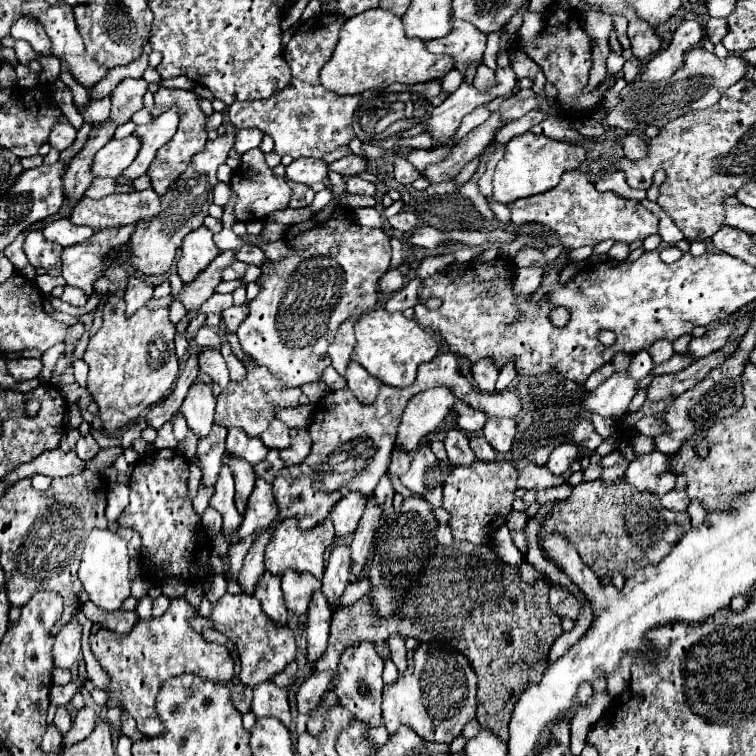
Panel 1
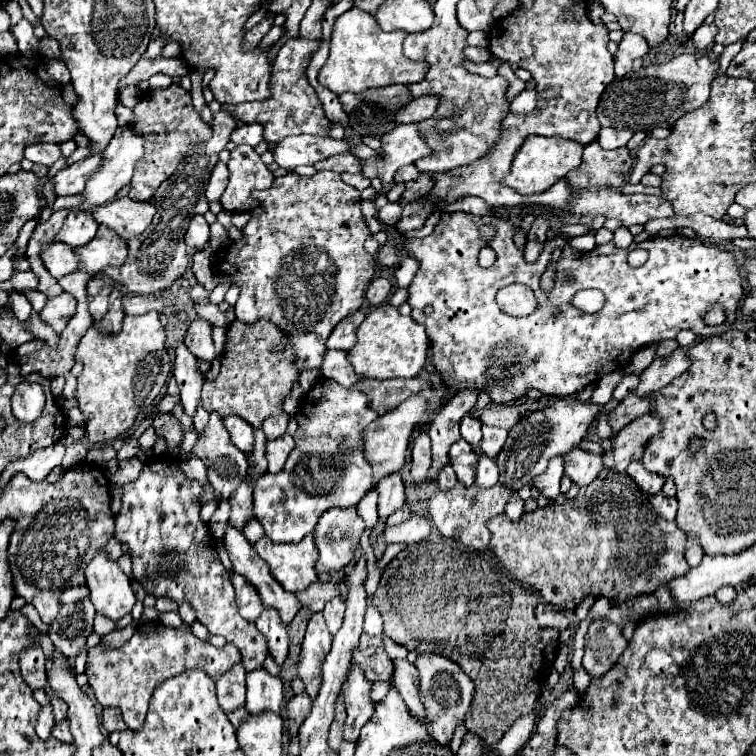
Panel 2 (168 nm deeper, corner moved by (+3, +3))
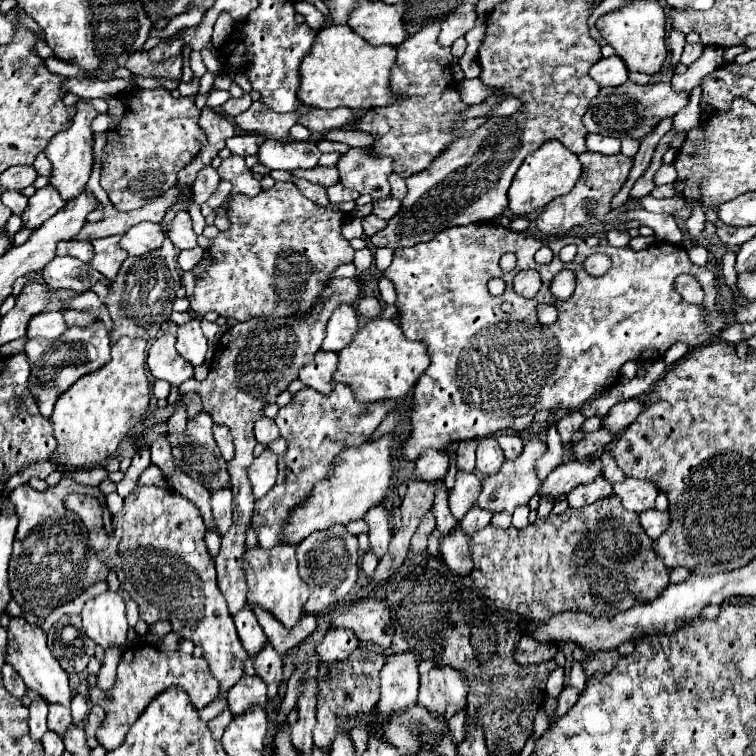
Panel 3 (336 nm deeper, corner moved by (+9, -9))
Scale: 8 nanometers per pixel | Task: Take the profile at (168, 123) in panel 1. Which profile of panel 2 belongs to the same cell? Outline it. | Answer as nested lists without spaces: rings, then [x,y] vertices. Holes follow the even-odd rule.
[[[123,126],[123,128],[117,128],[117,132],[113,134],[113,140],[107,144],[105,152],[103,152],[103,164],[101,168],[89,178],[87,182],[87,188],[83,190],[85,194],[85,202],[79,206],[79,210],[91,210],[95,206],[101,206],[109,200],[113,200],[117,196],[117,192],[131,182],[133,178],[133,170],[135,170],[135,164],[141,160],[141,154],[145,154],[145,136],[133,132],[131,126]]]

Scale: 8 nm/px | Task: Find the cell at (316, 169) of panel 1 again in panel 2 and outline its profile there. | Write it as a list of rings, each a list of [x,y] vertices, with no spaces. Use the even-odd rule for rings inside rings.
[[[289,136],[281,140],[275,150],[275,162],[285,168],[293,170],[301,164],[313,166],[319,160],[327,160],[333,154],[345,154],[351,146],[347,140],[333,140],[329,136]]]

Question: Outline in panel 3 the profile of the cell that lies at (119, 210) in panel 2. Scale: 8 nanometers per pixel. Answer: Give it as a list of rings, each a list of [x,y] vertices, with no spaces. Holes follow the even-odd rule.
[[[143,222],[143,224],[137,224],[137,226],[129,228],[123,234],[119,244],[129,252],[129,256],[143,256],[143,254],[147,254],[151,250],[161,248],[163,232],[161,232],[159,224]]]

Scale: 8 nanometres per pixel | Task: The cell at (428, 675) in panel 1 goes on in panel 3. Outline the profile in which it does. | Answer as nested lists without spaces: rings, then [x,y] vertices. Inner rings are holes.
[[[441,666],[421,676],[419,702],[435,716],[449,720],[455,712],[463,710],[467,704],[467,678],[451,668]]]

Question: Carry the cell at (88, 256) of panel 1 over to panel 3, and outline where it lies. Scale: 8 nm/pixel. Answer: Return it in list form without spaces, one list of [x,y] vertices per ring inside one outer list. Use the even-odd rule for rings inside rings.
[[[107,236],[101,240],[93,240],[93,248],[95,248],[95,256],[91,260],[91,266],[101,272],[107,280],[113,280],[123,264],[123,260],[127,258],[127,252],[119,246],[121,236]]]

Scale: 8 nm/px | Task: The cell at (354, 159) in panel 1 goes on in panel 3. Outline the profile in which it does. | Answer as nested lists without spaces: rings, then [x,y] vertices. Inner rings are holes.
[[[315,166],[309,170],[295,170],[291,174],[299,178],[307,178],[311,184],[321,184],[325,188],[339,182],[339,172],[335,166]]]

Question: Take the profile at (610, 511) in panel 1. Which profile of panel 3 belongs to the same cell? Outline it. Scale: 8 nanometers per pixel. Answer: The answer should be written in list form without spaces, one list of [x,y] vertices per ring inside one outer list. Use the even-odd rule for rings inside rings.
[[[609,496],[609,498],[601,498],[597,500],[595,504],[589,504],[589,506],[583,506],[579,510],[575,508],[567,508],[565,512],[561,514],[549,514],[547,518],[537,518],[533,524],[529,524],[527,528],[523,530],[517,530],[517,528],[507,528],[507,530],[499,530],[495,526],[487,526],[483,530],[479,530],[473,538],[471,538],[471,558],[473,558],[473,586],[487,598],[495,604],[495,608],[499,610],[505,610],[505,612],[513,612],[513,614],[519,614],[519,616],[531,616],[533,620],[537,622],[543,622],[545,618],[553,616],[553,614],[559,614],[559,612],[587,612],[589,616],[615,616],[617,612],[625,612],[627,608],[633,608],[635,604],[645,604],[645,602],[651,602],[655,600],[655,596],[659,596],[659,592],[663,592],[663,588],[667,588],[669,584],[669,570],[663,566],[661,558],[655,556],[653,548],[651,548],[653,540],[643,532],[641,524],[639,524],[639,514],[633,514],[633,512],[627,512],[625,508],[621,508],[621,500],[617,496]]]

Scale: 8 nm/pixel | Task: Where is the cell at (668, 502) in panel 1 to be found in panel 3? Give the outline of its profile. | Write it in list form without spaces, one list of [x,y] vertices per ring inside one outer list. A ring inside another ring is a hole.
[[[645,510],[639,514],[639,522],[643,526],[643,530],[647,532],[649,538],[659,538],[667,526],[669,526],[669,514],[667,512],[659,512],[659,510]]]

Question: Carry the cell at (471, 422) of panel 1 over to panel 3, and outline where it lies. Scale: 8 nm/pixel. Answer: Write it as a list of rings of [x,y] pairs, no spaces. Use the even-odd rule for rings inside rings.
[[[477,440],[461,442],[457,448],[457,470],[461,472],[473,472],[475,470],[475,446]]]

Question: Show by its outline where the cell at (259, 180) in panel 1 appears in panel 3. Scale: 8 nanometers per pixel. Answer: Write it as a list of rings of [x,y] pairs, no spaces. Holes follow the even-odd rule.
[[[231,154],[229,158],[225,158],[221,162],[221,166],[217,168],[217,174],[223,180],[227,180],[227,182],[233,184],[233,190],[231,190],[233,196],[235,194],[245,194],[245,196],[253,198],[253,196],[257,196],[261,192],[259,180],[255,180],[253,172],[245,166],[245,160],[241,156]]]

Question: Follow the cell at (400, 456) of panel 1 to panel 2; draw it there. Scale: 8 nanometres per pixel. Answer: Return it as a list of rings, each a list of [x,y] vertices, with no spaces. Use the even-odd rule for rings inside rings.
[[[395,472],[381,478],[381,482],[377,484],[377,492],[379,492],[379,518],[385,522],[387,516],[399,510],[405,502],[405,486],[401,476]]]

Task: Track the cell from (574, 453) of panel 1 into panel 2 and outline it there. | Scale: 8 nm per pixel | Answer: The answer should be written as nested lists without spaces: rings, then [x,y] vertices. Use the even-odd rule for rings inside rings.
[[[573,448],[571,452],[565,454],[565,474],[581,486],[583,484],[587,486],[591,480],[595,480],[601,468],[603,468],[601,456],[589,454],[581,448]]]

